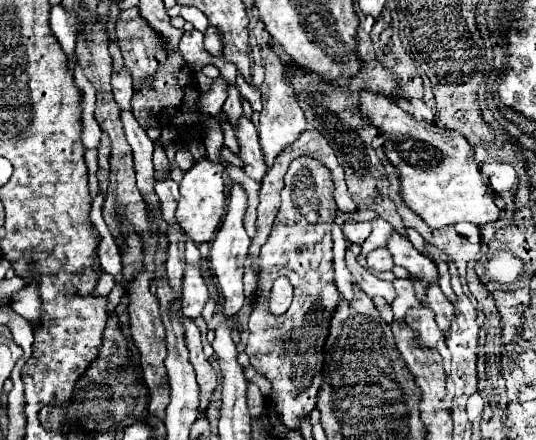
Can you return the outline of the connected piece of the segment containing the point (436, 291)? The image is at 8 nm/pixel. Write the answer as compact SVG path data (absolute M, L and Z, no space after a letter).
M426 285L426 297L422 301L428 309L434 311L436 323L442 331L450 329L450 321L454 315L454 305L448 301L448 297L440 291L440 285Z

